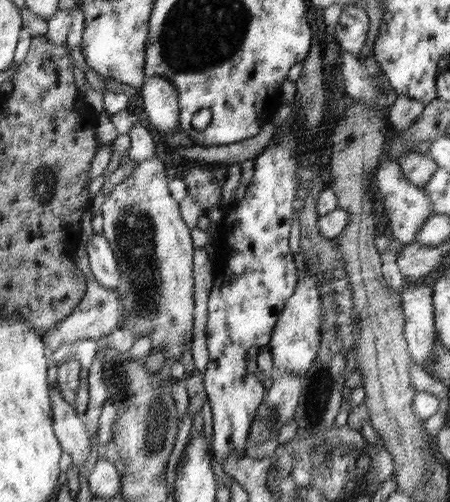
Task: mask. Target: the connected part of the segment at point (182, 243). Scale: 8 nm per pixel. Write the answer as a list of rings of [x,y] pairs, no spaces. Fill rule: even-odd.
[[[154,154],[154,157],[146,160],[140,160],[134,165],[134,170],[126,177],[121,183],[115,185],[109,195],[106,196],[106,200],[102,203],[101,212],[103,217],[103,231],[102,234],[109,242],[111,242],[112,250],[116,253],[116,257],[119,259],[119,269],[122,272],[120,277],[120,283],[114,287],[114,290],[118,292],[118,300],[124,308],[124,321],[120,322],[118,328],[130,329],[134,334],[135,341],[140,337],[149,335],[151,337],[152,348],[157,347],[161,349],[164,355],[164,363],[170,362],[172,365],[175,362],[182,361],[184,357],[185,348],[192,347],[192,336],[194,336],[194,329],[192,329],[192,309],[194,309],[195,299],[195,271],[192,271],[192,251],[195,251],[194,245],[192,245],[192,237],[190,237],[190,227],[182,221],[182,215],[180,215],[180,209],[178,209],[178,201],[172,198],[170,195],[170,188],[168,188],[168,177],[166,177],[166,167],[164,163],[158,159],[158,155]]]

